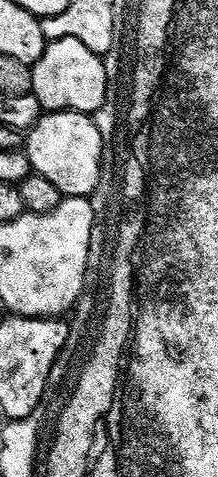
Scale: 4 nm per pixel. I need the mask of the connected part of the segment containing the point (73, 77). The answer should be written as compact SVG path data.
M69 34L59 40L49 41L46 52L32 68L32 93L46 112L101 113L110 85L108 64L104 61L106 60L90 50L84 41L78 40L77 35Z

